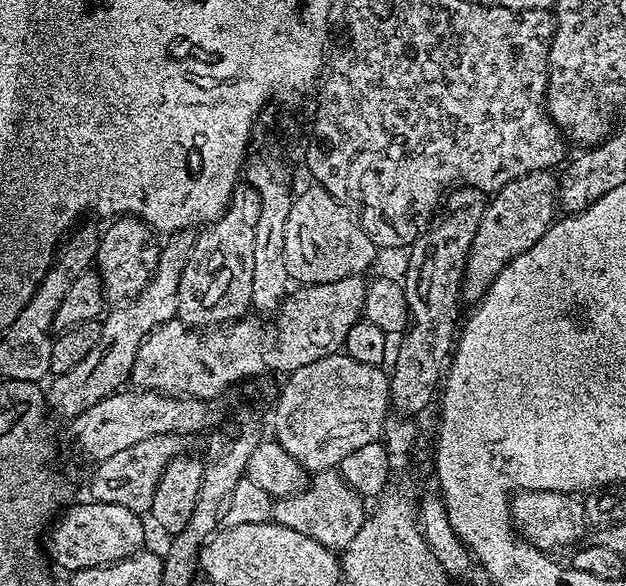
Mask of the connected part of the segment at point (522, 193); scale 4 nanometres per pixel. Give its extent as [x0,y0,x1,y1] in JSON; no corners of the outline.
[460,170,558,303]

